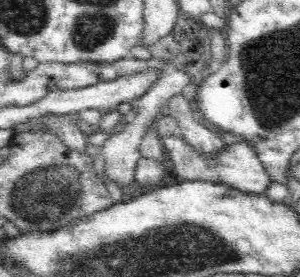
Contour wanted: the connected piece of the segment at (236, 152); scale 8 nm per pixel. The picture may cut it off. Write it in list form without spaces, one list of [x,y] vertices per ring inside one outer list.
[[[160,116],[154,128],[160,137],[162,146],[168,152],[174,165],[173,172],[176,178],[182,181],[206,181],[228,185],[245,193],[265,194],[266,188],[271,183],[266,169],[255,151],[255,142],[242,141],[226,145],[219,153],[209,157],[200,155],[194,147],[190,146],[181,134],[178,122],[172,116]]]

